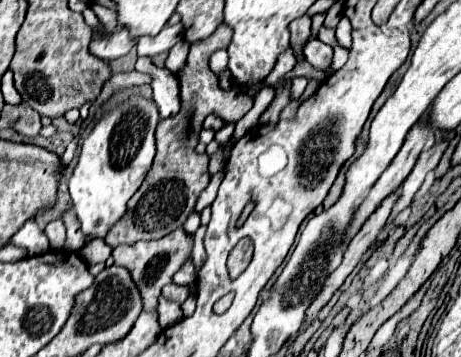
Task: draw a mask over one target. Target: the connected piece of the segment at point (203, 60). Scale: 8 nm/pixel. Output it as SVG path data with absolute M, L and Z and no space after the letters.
M219 25L211 37L205 41L193 43L189 51L189 59L185 69L177 75L181 85L181 111L175 117L161 119L157 125L157 155L153 167L149 169L145 181L137 189L137 193L129 199L127 211L121 217L121 223L115 223L105 235L105 243L111 247L123 243L137 243L143 239L161 239L167 233L175 231L185 223L185 219L193 213L197 195L209 185L209 155L195 153L197 137L201 131L201 123L209 113L215 113L226 123L237 123L251 107L253 99L241 95L237 89L223 91L219 87L217 75L209 69L209 55L217 49L227 49L231 43L233 31L229 25Z

